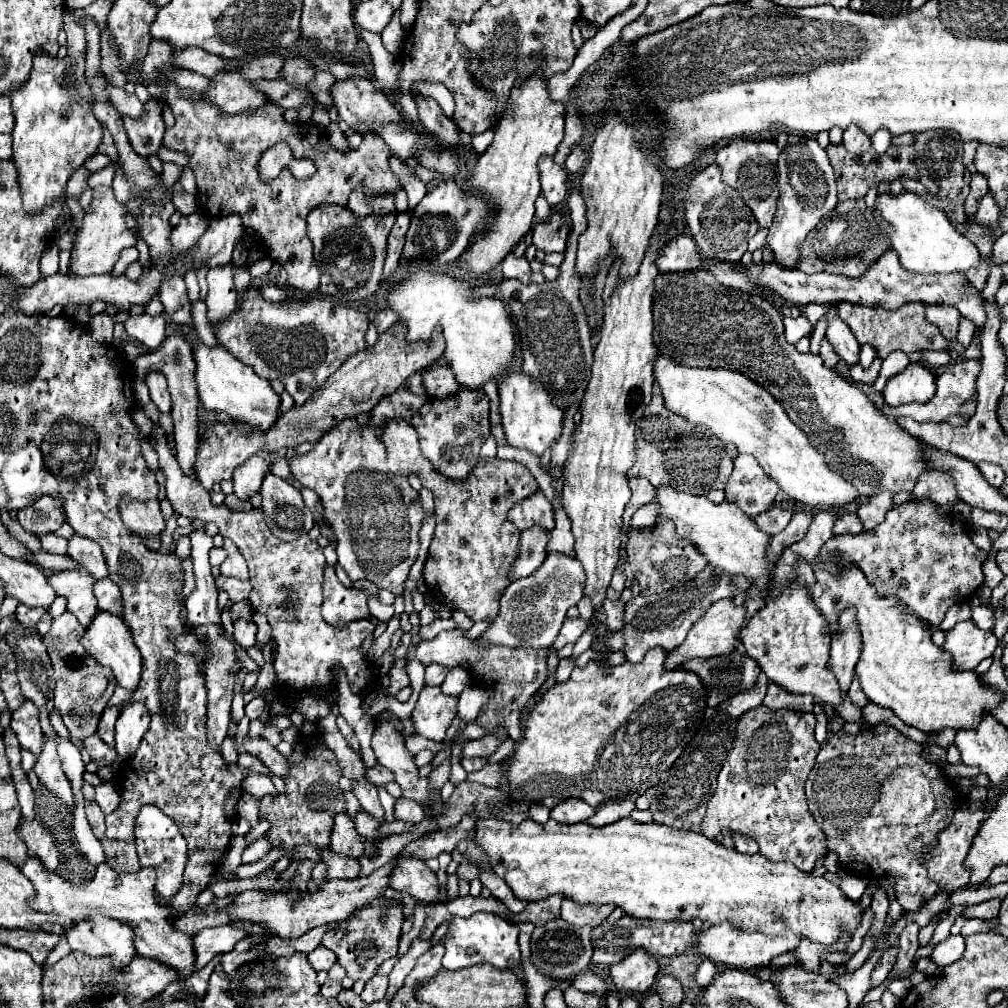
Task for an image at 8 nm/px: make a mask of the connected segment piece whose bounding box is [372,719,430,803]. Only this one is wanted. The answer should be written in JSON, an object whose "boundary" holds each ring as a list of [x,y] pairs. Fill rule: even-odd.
{"boundary":[[[380,719],[376,723],[372,735],[372,749],[376,753],[378,763],[388,767],[396,775],[396,783],[402,789],[402,797],[414,799],[418,803],[428,801],[428,779],[418,775],[414,755],[406,749],[404,737],[394,729],[388,719]]]}

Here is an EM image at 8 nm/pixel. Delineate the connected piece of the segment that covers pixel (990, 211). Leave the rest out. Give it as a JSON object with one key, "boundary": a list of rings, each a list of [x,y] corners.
{"boundary":[[[988,192],[980,201],[978,213],[972,215],[970,219],[976,219],[980,225],[986,225],[986,227],[998,227],[998,217],[1000,217],[1000,207],[998,207],[994,195]]]}

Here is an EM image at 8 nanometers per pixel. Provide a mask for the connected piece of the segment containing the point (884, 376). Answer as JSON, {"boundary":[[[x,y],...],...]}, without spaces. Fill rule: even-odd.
{"boundary":[[[894,351],[883,360],[882,369],[878,379],[876,379],[876,383],[874,383],[872,387],[874,387],[876,391],[882,391],[884,385],[886,385],[886,381],[897,373],[903,371],[909,363],[909,358],[906,357],[902,351]]]}

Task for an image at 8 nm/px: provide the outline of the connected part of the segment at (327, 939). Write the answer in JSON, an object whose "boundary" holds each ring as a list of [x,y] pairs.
{"boundary":[[[378,899],[374,901],[374,905],[358,911],[358,915],[352,915],[350,919],[346,919],[348,927],[340,929],[340,931],[328,931],[322,939],[322,945],[330,951],[336,953],[338,963],[346,969],[346,975],[354,981],[370,981],[376,975],[376,969],[390,957],[398,955],[398,941],[400,941],[400,929],[402,929],[402,907],[400,905],[392,905],[386,913],[384,923],[378,921],[378,917],[382,915],[384,905],[388,905],[390,899]]]}

